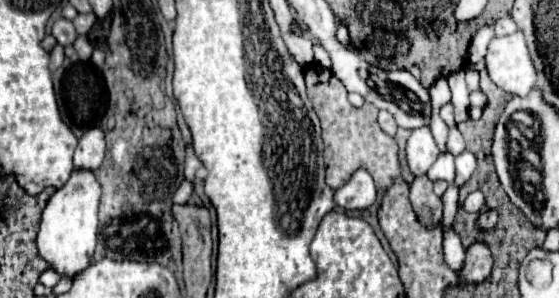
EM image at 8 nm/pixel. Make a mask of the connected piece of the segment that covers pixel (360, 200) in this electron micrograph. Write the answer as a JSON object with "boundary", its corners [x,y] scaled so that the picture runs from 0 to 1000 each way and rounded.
{"boundary":[[[640,567],[623,614],[597,641],[597,674],[619,708],[655,701],[673,674],[673,628],[655,567]]]}

